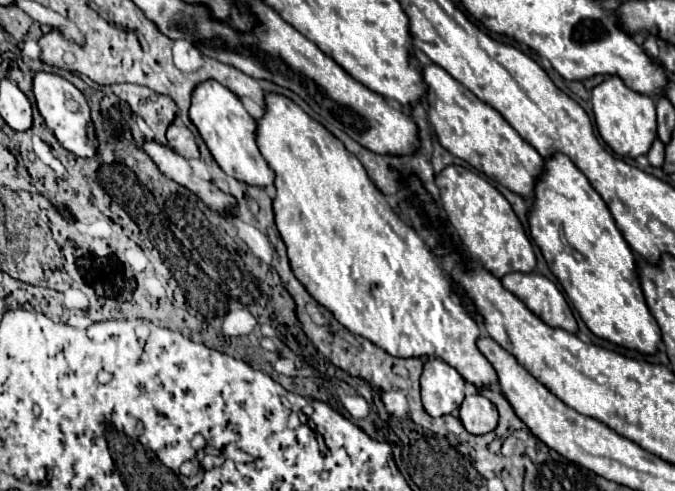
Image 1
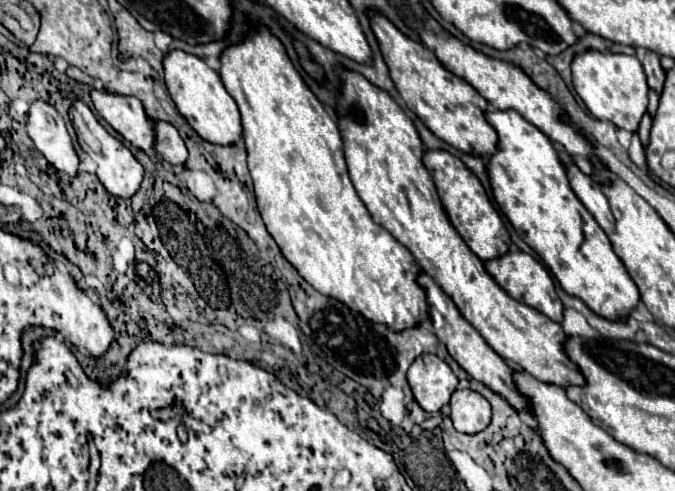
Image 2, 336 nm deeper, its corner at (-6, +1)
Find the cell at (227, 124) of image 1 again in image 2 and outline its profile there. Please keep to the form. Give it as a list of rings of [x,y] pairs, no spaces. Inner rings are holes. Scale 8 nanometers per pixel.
[[[169,51],[163,59],[165,83],[179,113],[197,131],[197,135],[213,145],[235,145],[243,139],[243,125],[237,103],[227,93],[221,77],[199,57],[185,51]]]

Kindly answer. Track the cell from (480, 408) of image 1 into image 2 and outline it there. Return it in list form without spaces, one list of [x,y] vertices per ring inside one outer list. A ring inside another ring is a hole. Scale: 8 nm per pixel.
[[[457,389],[451,397],[451,421],[461,433],[479,433],[491,423],[491,405],[471,389]]]

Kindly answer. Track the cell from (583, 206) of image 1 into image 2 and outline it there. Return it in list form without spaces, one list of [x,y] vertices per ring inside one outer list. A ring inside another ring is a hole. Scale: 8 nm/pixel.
[[[489,109],[485,117],[499,135],[499,151],[491,155],[487,171],[495,201],[499,203],[501,211],[507,215],[519,237],[543,259],[543,263],[557,277],[565,293],[571,293],[581,301],[587,301],[587,305],[591,305],[591,309],[595,309],[599,317],[615,317],[615,321],[623,321],[623,317],[627,317],[627,313],[631,313],[631,309],[639,305],[641,299],[639,289],[629,277],[621,259],[615,255],[605,231],[597,225],[593,215],[585,209],[585,205],[577,199],[575,191],[571,189],[565,165],[559,153],[555,151],[553,143],[535,125],[531,125],[525,117],[521,117],[513,109],[511,111]]]

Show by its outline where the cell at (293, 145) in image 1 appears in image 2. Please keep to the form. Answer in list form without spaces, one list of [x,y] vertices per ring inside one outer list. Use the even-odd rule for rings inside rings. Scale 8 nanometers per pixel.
[[[259,29],[259,33],[251,33],[241,45],[225,49],[221,55],[221,81],[241,111],[243,141],[249,155],[247,163],[255,185],[259,213],[267,231],[297,273],[319,293],[345,303],[355,313],[361,313],[369,321],[387,325],[397,333],[429,319],[427,293],[417,283],[421,273],[419,265],[415,265],[411,253],[393,239],[389,231],[371,219],[349,179],[343,139],[335,121],[305,85],[299,71],[289,61],[281,41],[267,29]]]

